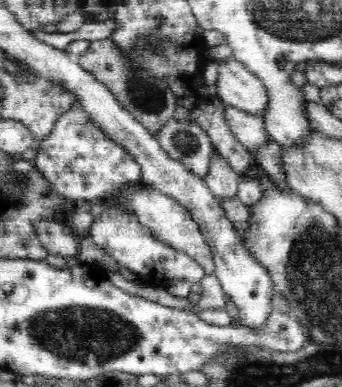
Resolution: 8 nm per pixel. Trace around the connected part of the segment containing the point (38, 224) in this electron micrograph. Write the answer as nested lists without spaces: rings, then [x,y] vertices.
[[[38,219],[34,221],[34,228],[39,240],[48,249],[48,254],[78,258],[79,242],[65,222]]]

